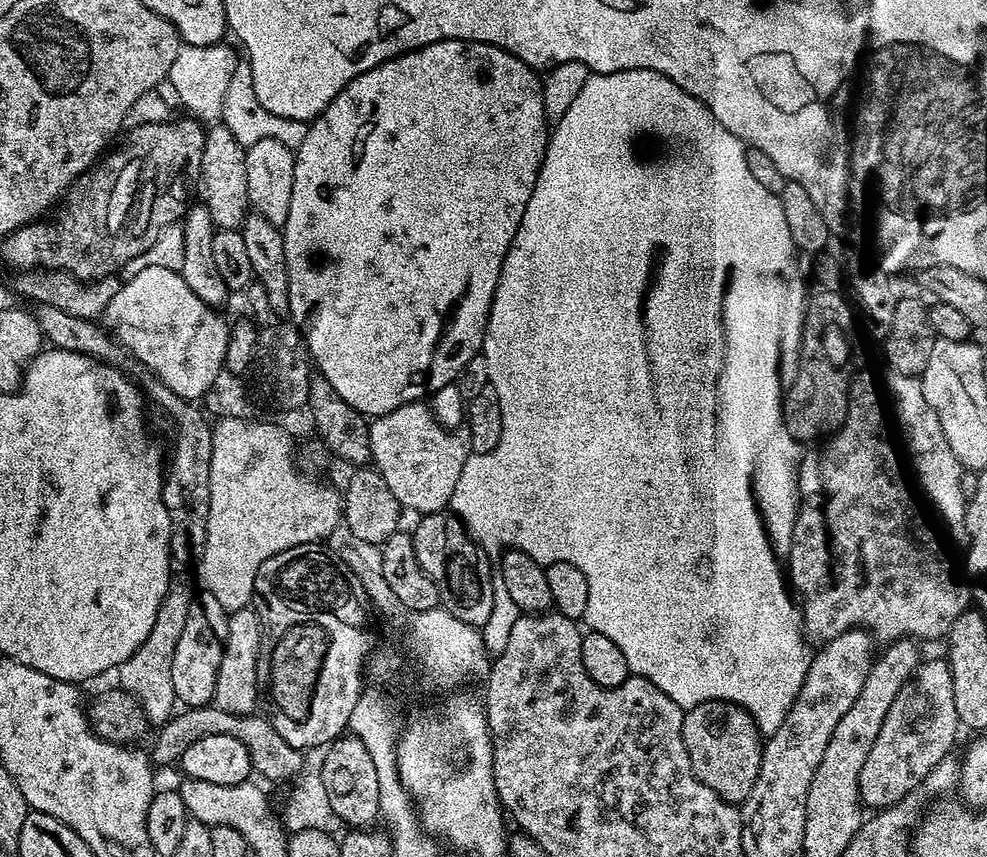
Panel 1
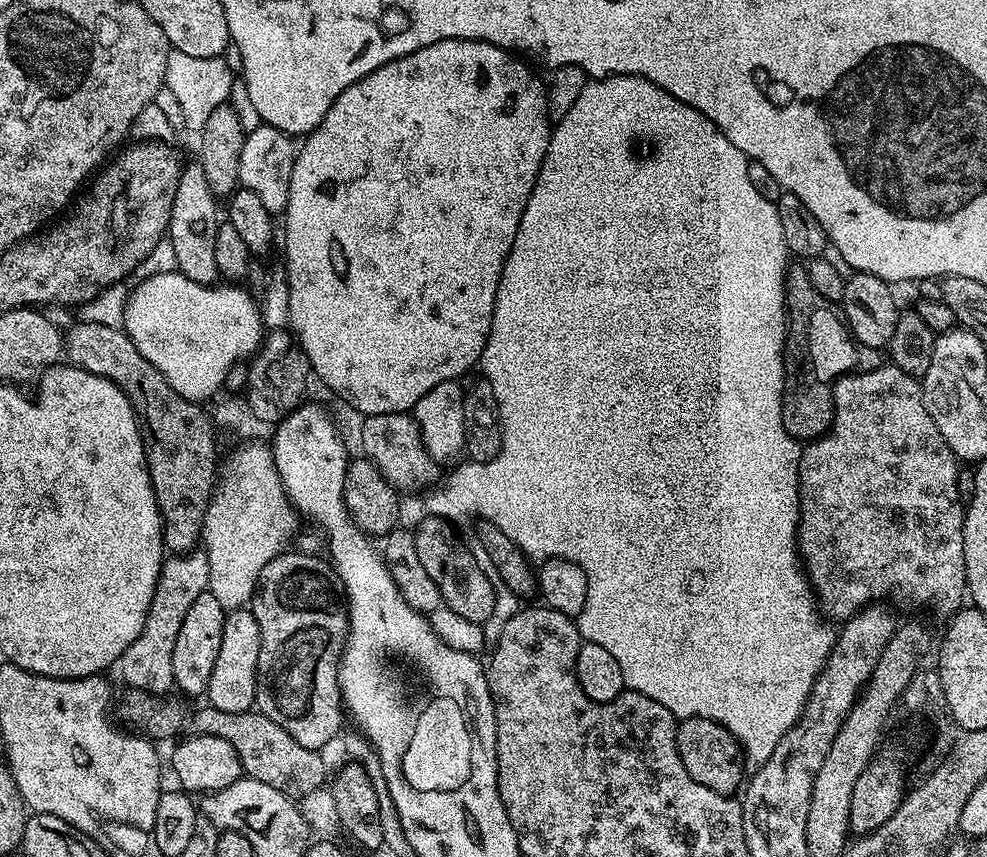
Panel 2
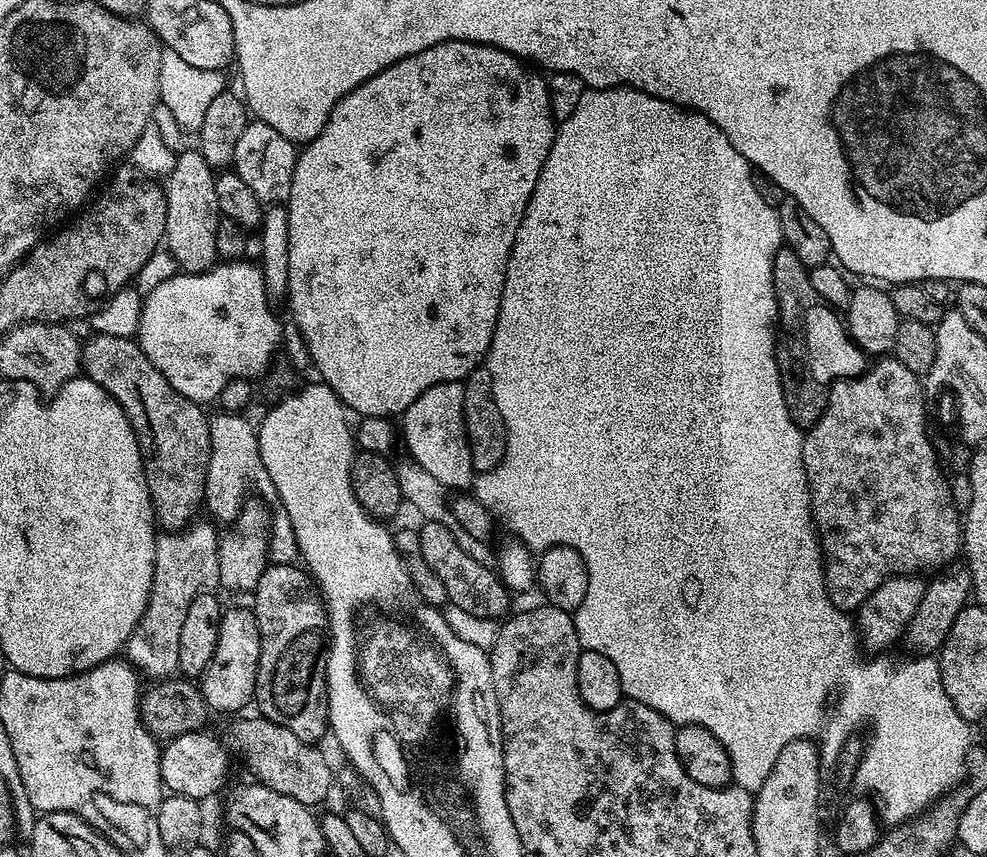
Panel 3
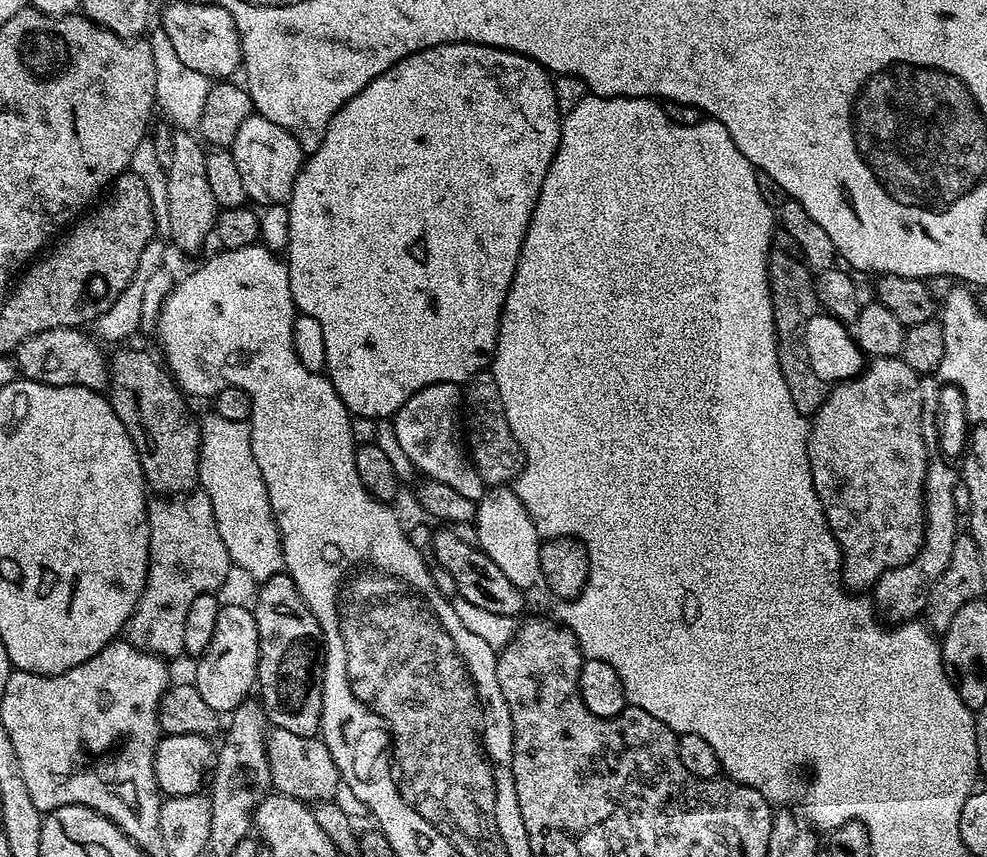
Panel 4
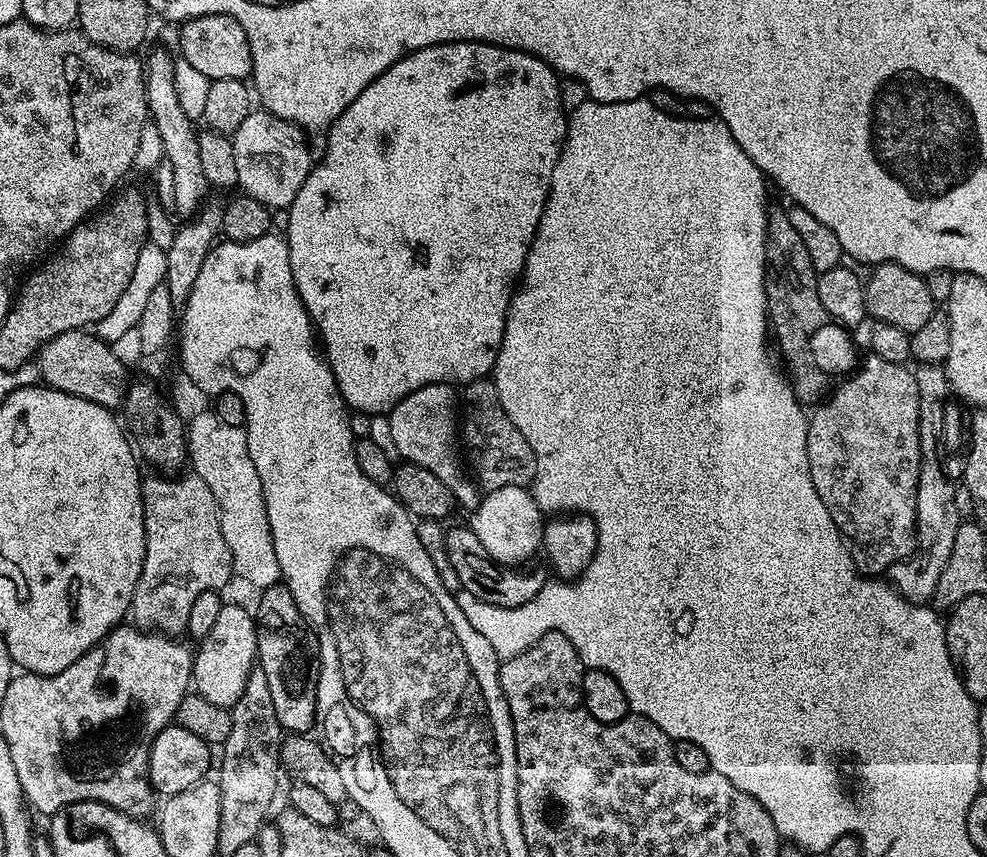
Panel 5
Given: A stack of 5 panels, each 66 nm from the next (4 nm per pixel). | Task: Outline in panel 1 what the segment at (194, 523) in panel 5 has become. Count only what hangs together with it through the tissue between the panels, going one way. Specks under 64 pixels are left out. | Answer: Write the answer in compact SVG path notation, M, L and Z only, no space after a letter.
M173 579L168 586L168 593L162 598L162 606L158 606L158 618L154 618L154 627L146 634L146 642L126 658L118 669L119 687L131 692L142 706L149 725L159 726L172 719L178 701L174 694L174 649L178 647L178 638L186 627L186 614L190 614L190 602L194 595L186 581Z

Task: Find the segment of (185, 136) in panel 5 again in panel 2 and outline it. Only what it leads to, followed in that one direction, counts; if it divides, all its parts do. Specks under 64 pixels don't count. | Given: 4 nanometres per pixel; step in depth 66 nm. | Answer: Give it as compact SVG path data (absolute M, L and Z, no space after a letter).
M198 162L185 163L180 169L166 238L174 246L176 271L190 278L190 282L215 285L221 279L216 257L216 204L218 197L210 190L210 182L206 182L206 170Z

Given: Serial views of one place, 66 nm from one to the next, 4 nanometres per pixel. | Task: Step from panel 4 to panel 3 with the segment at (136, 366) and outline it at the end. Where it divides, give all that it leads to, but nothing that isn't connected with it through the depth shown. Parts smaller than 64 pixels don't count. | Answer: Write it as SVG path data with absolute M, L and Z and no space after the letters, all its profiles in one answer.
M97 332L89 335L89 340L83 341L80 349L80 363L82 365L82 372L87 379L94 381L98 386L102 386L119 404L126 414L126 418L130 422L130 426L136 435L138 442L138 450L142 458L142 466L144 467L144 477L146 478L146 486L148 493L152 499L152 510L156 514L156 524L159 525L163 531L166 532L180 532L182 529L187 528L189 524L197 519L196 511L205 507L204 491L206 490L207 478L207 464L210 460L210 426L209 417L204 416L205 409L199 404L195 404L190 398L186 398L182 394L178 394L178 390L174 390L174 386L170 386L170 382L166 382L166 378L162 378L162 374L154 366L154 362L150 362L147 354L140 349L139 343L131 336L115 336L114 334L102 334Z

